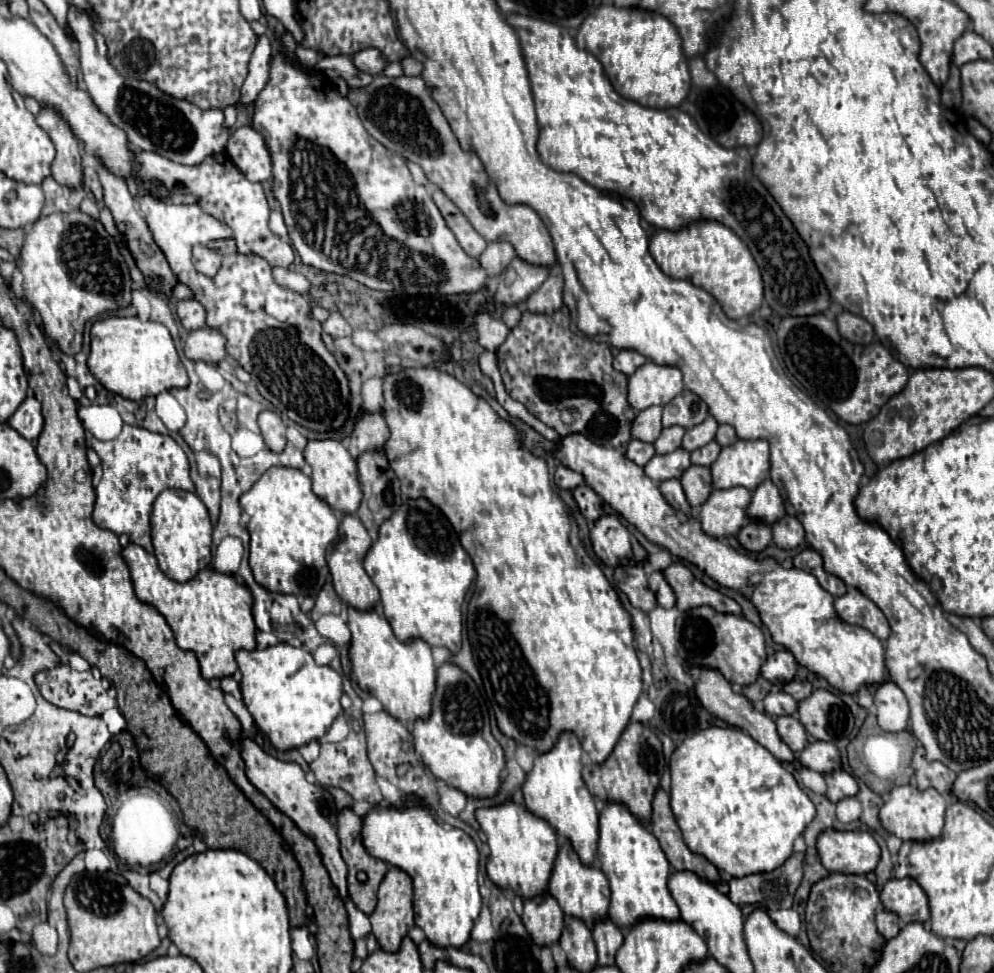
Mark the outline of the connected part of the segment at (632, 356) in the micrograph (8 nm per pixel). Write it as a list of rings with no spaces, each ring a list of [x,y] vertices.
[[[621,350],[617,356],[615,356],[615,360],[613,360],[613,368],[617,370],[617,372],[623,372],[623,374],[627,374],[627,376],[631,376],[639,366],[643,366],[647,362],[647,358],[645,356],[641,356],[639,352],[635,352],[635,350]]]

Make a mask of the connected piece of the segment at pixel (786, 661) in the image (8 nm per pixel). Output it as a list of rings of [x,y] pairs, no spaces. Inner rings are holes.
[[[779,650],[771,654],[761,666],[761,676],[773,684],[787,684],[797,672],[797,662],[789,650]]]

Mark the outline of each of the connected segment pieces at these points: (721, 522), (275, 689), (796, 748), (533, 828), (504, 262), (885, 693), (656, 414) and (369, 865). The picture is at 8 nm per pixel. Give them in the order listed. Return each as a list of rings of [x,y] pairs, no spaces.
[[[741,486],[729,490],[713,490],[699,510],[699,522],[705,534],[717,540],[735,536],[745,522],[745,508],[749,500],[751,492]]]
[[[279,642],[279,644],[263,648],[263,650],[259,650],[259,648],[237,650],[235,660],[243,674],[243,678],[241,678],[243,702],[249,710],[249,714],[253,716],[257,728],[263,734],[267,734],[267,738],[271,740],[271,744],[277,750],[291,750],[291,748],[299,748],[311,740],[319,740],[329,730],[333,720],[343,712],[343,708],[339,704],[339,700],[343,696],[341,676],[329,666],[317,666],[311,652],[307,652],[303,648],[293,648],[285,642]]]
[[[779,716],[775,720],[775,724],[777,724],[777,732],[779,732],[781,740],[793,752],[801,752],[807,746],[807,732],[795,716]]]
[[[515,802],[497,808],[481,808],[475,816],[491,850],[487,862],[489,880],[501,890],[511,890],[523,900],[529,898],[529,894],[537,894],[537,890],[547,890],[545,882],[549,882],[549,874],[553,872],[553,858],[557,858],[559,846],[555,830],[543,818],[533,816]]]
[[[489,242],[485,252],[479,256],[479,262],[483,270],[489,274],[489,278],[495,278],[509,266],[513,258],[515,248],[509,242]]]
[[[885,682],[875,692],[877,720],[885,732],[903,732],[909,722],[909,706],[901,688],[893,682]]]
[[[651,406],[647,410],[637,412],[633,424],[631,424],[631,438],[641,442],[655,442],[661,434],[661,406]]]
[[[345,808],[339,812],[337,816],[337,834],[339,834],[339,840],[341,840],[341,856],[349,868],[349,876],[347,876],[347,882],[349,882],[349,896],[353,900],[353,904],[365,912],[365,914],[371,914],[377,906],[377,888],[387,872],[387,864],[383,860],[377,860],[373,856],[367,854],[363,842],[361,842],[361,826],[363,826],[363,820],[361,816],[357,816],[351,808]]]

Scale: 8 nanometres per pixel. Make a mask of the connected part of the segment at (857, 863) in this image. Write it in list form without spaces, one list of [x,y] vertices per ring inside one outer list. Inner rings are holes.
[[[825,830],[817,838],[817,852],[821,864],[829,872],[867,874],[879,862],[879,846],[869,832],[839,832]]]

